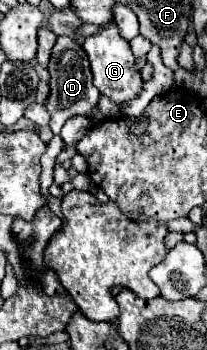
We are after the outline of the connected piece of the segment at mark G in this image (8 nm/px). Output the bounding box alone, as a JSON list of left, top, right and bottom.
[83,22,143,104]

